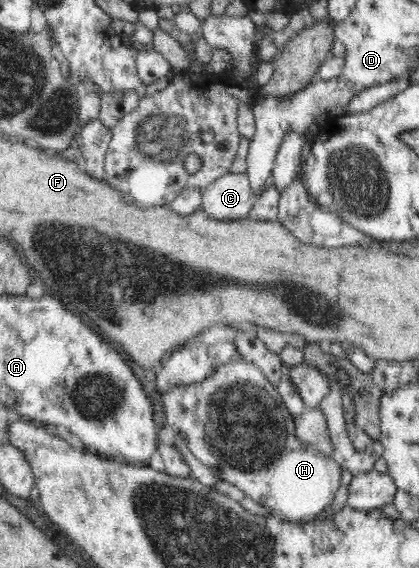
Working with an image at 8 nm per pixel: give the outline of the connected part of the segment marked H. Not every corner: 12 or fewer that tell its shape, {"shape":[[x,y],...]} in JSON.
{"shape":[[238,358],[162,394],[203,465],[272,516],[315,519],[342,468]]}

